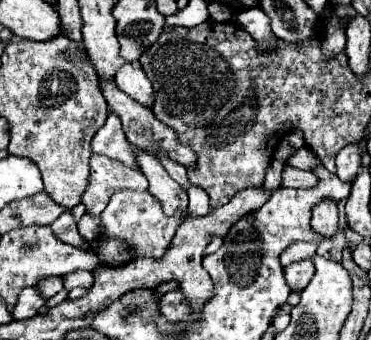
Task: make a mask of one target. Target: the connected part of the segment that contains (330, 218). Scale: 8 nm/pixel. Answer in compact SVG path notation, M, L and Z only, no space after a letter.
M331 199L319 201L319 205L313 207L311 213L311 227L315 233L321 233L325 237L333 237L337 229L337 205Z

